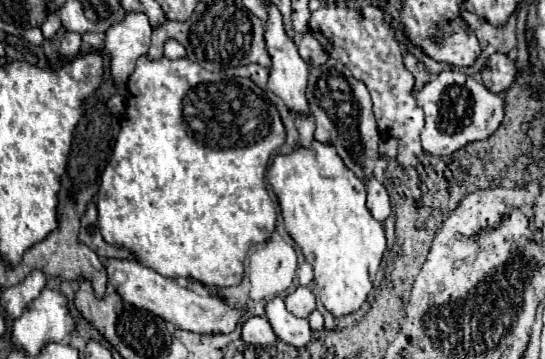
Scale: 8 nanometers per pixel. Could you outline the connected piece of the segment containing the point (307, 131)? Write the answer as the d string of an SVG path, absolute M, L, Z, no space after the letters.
M296 116L294 124L296 124L298 132L300 132L300 144L302 144L304 148L310 148L312 140L314 140L314 130L316 130L316 126L314 126L314 118L312 118L312 116L308 116L308 118Z

